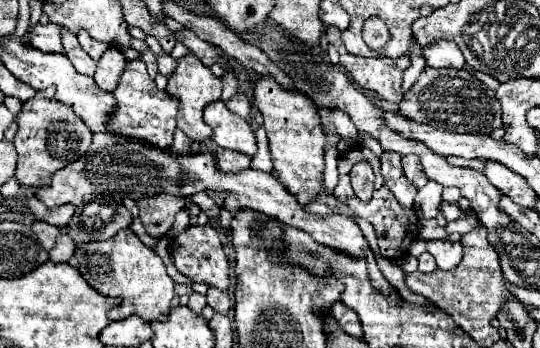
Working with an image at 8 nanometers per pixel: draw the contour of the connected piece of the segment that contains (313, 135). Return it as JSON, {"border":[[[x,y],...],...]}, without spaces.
{"border":[[[262,78],[256,84],[254,104],[264,116],[264,128],[270,142],[274,172],[278,172],[280,184],[288,192],[292,192],[302,206],[320,198],[324,180],[326,134],[322,130],[318,108],[304,94],[292,94],[278,86],[272,78]]]}

